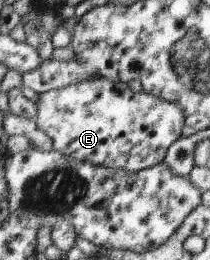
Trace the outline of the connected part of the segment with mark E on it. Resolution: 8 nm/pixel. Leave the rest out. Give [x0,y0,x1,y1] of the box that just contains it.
[34,79,184,172]

